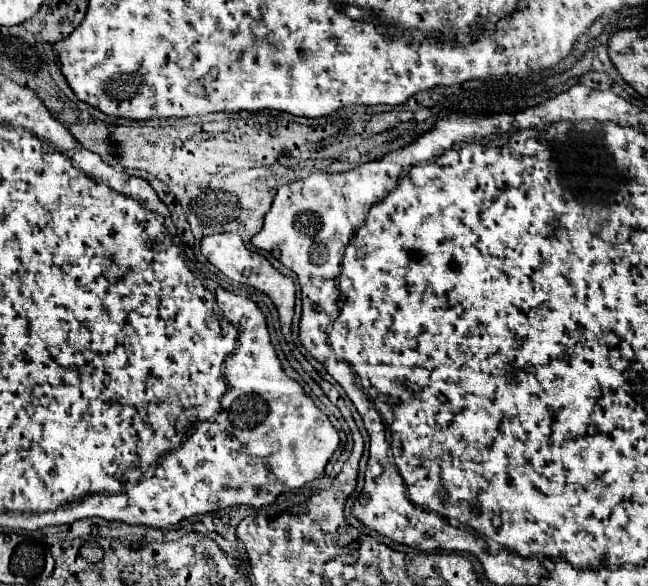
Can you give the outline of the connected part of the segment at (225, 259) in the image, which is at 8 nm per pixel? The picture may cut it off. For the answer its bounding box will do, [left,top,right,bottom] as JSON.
[202,232,294,342]

